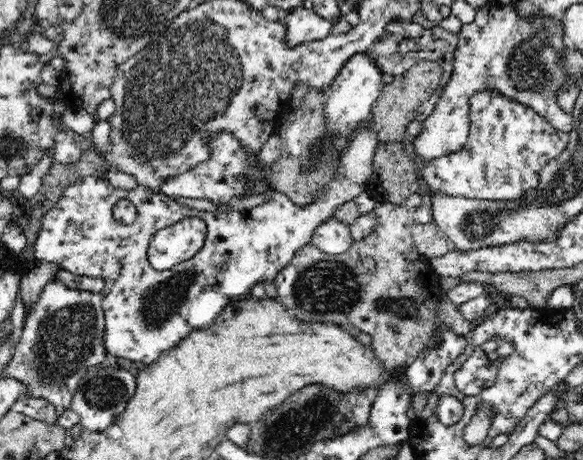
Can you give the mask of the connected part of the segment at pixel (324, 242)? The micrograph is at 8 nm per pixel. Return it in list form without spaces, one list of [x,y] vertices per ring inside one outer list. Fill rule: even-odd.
[[[330,217],[314,231],[311,243],[326,254],[346,252],[353,244],[350,225],[338,221],[334,217]]]

